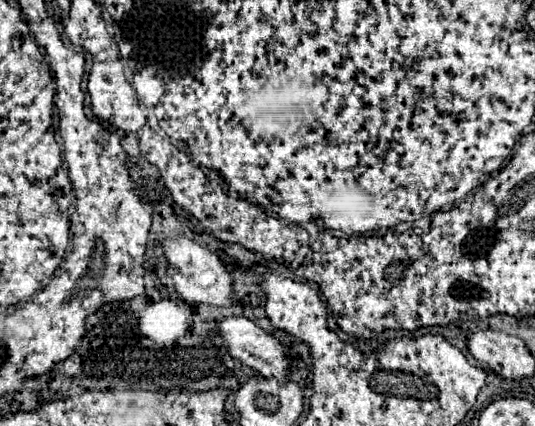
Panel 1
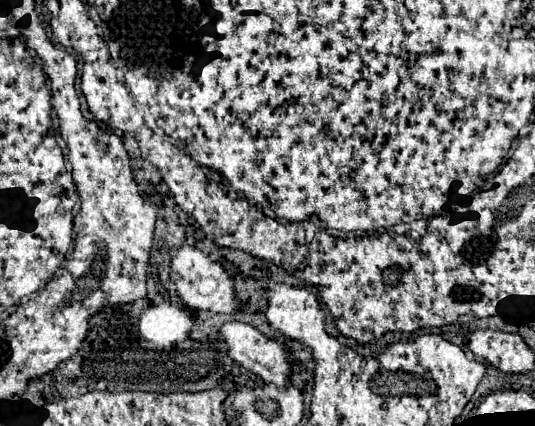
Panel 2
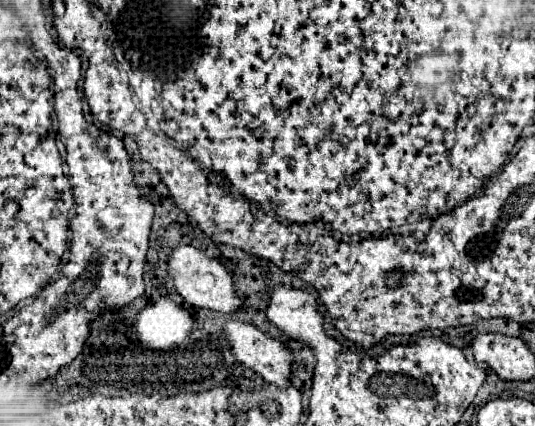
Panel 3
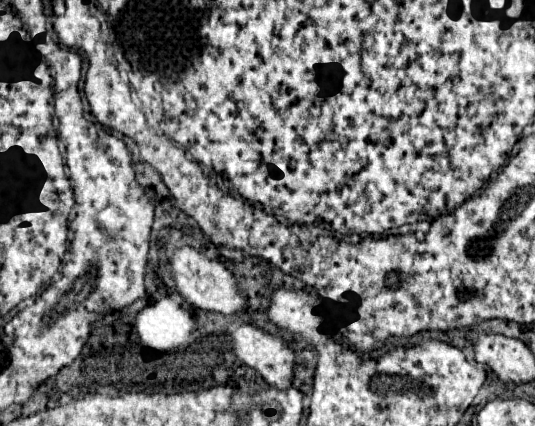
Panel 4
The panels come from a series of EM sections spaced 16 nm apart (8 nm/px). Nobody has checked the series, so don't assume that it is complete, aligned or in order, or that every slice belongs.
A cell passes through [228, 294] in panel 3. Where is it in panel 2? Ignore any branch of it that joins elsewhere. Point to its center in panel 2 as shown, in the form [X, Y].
[204, 285]

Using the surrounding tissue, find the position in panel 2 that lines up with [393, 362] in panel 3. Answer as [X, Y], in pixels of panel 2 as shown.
[394, 361]

